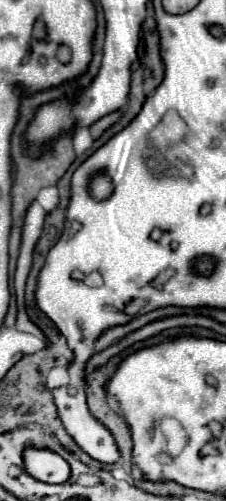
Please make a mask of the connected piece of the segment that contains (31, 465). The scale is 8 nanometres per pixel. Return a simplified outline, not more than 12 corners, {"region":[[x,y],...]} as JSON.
{"region":[[27,446],[25,470],[41,482],[61,484],[69,464],[49,448]]}

